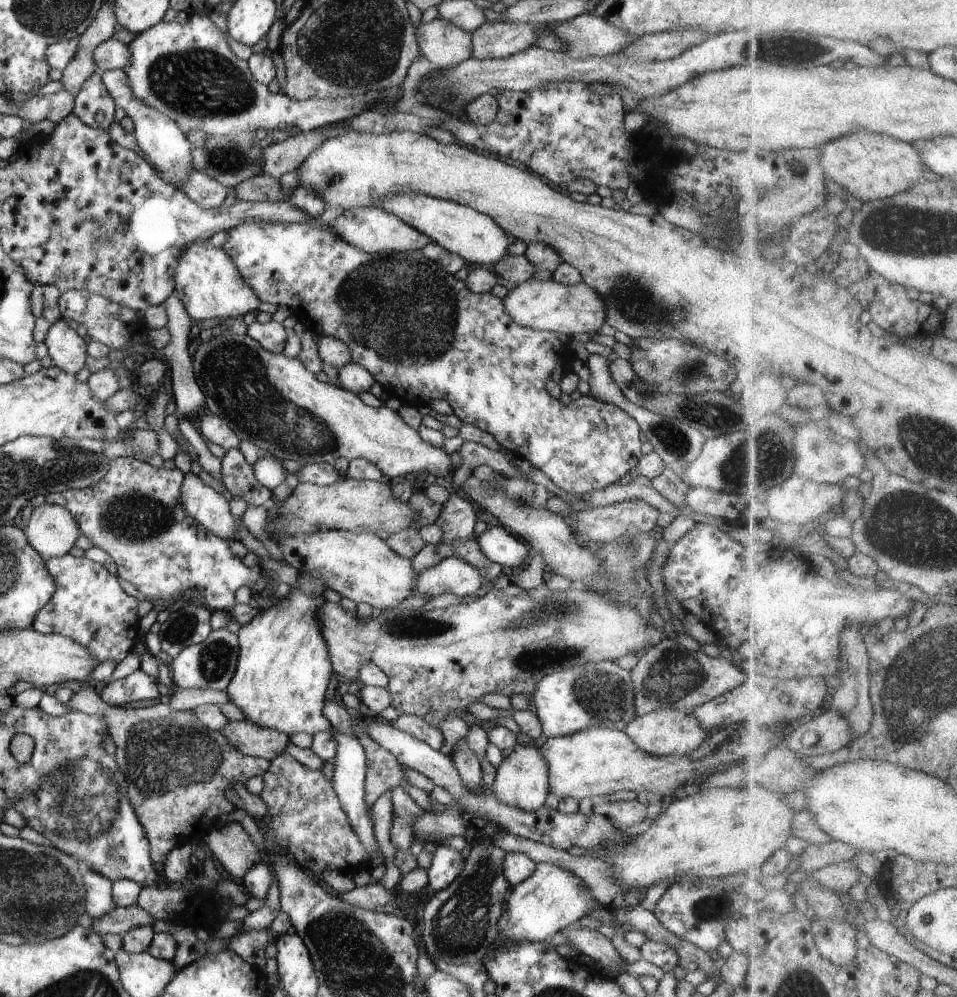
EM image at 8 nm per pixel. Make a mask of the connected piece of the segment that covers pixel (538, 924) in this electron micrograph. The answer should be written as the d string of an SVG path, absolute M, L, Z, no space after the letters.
M550 862L537 864L534 872L526 880L510 888L511 891L506 902L508 914L506 914L506 918L502 918L500 923L502 932L500 937L504 946L520 944L526 940L528 942L548 941L561 928L577 922L594 906L600 906L592 898L588 887L586 882L580 876L576 876L572 870L566 870L566 868L562 868L558 864L550 864Z

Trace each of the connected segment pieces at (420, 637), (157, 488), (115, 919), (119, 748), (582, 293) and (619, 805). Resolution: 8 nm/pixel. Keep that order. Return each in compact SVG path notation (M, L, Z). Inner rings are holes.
M510 583L507 588L491 589L471 603L449 605L422 612L420 609L392 609L374 618L359 619L343 608L342 604L324 601L316 608L316 620L320 624L324 642L328 646L332 668L343 685L358 681L362 664L374 663L388 676L390 706L400 715L424 718L440 730L440 721L468 712L469 705L480 702L485 694L504 694L511 697L521 694L532 704L536 684L555 672L586 662L617 662L628 654L637 655L640 650L658 646L660 640L668 638L662 628L644 624L640 612L628 602L604 600L594 590L583 590L574 586L568 590L550 590L546 584L525 590Z
M114 457L110 462L109 471L100 482L84 490L64 490L45 496L45 502L60 505L74 516L80 532L90 538L90 542L112 556L120 579L130 582L136 590L150 598L158 610L167 608L182 600L188 590L202 590L199 600L212 611L228 610L234 603L234 594L242 586L247 586L252 595L258 598L266 587L260 567L248 568L241 558L235 556L228 546L227 540L222 540L200 522L186 514L180 506L180 490L185 475L176 467L167 470L164 467L154 467L150 463L139 461L134 457Z
M138 906L132 907L113 907L112 912L100 916L100 918L92 918L92 930L100 936L105 934L122 934L136 928L136 926L154 926L157 922L142 908Z
M74 687L70 701L61 703L50 690L43 698L43 709L50 716L60 717L71 710L98 716L114 740L114 760L124 776L127 794L142 828L148 836L150 856L158 867L176 846L203 841L215 829L216 818L235 811L231 800L224 796L226 788L236 782L247 782L253 776L264 776L270 768L266 759L236 750L218 730L200 724L193 710L174 710L167 699L145 708L109 706L93 689Z
M530 279L521 282L514 289L509 288L502 302L504 302L504 310L508 312L508 316L512 316L516 324L528 326L534 330L567 334L569 337L578 336L578 334L591 336L598 334L602 324L606 322L604 298L584 282L565 285L554 279L547 281Z
M596 799L593 812L608 818L616 828L624 831L646 819L647 805L633 801L610 802L610 800Z

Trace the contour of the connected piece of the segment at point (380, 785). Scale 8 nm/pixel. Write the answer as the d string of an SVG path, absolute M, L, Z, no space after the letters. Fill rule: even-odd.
M359 730L356 736L360 739L360 743L364 747L366 754L367 770L364 790L366 790L366 806L368 806L368 814L372 804L382 796L389 792L394 786L402 786L408 794L423 809L430 808L427 792L417 787L412 787L406 782L406 776L402 772L402 765L386 750L382 748L375 740L363 730Z

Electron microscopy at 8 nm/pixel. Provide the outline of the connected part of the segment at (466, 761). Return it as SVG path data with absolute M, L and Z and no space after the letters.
M465 737L456 742L452 752L450 752L450 758L452 758L460 778L464 780L464 784L466 784L466 788L470 792L486 790L487 786L482 782L480 760L478 760L474 751L468 745Z

